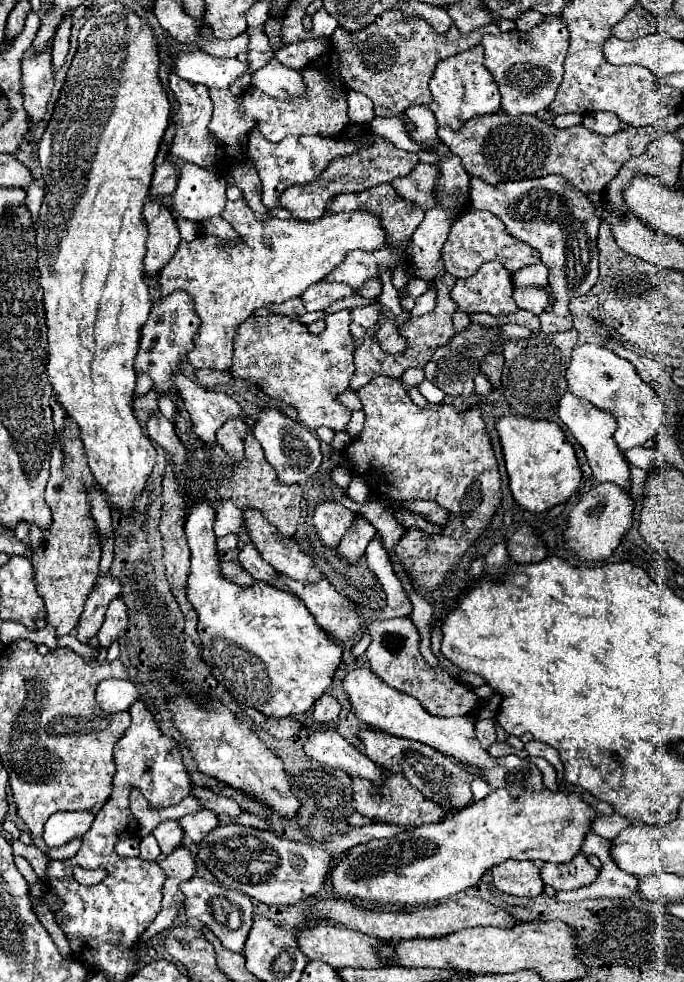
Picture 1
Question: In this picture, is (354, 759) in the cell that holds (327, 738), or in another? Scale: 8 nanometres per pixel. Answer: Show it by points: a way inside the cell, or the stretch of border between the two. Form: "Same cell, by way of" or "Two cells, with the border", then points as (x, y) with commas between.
Same cell, by way of (349, 760)

